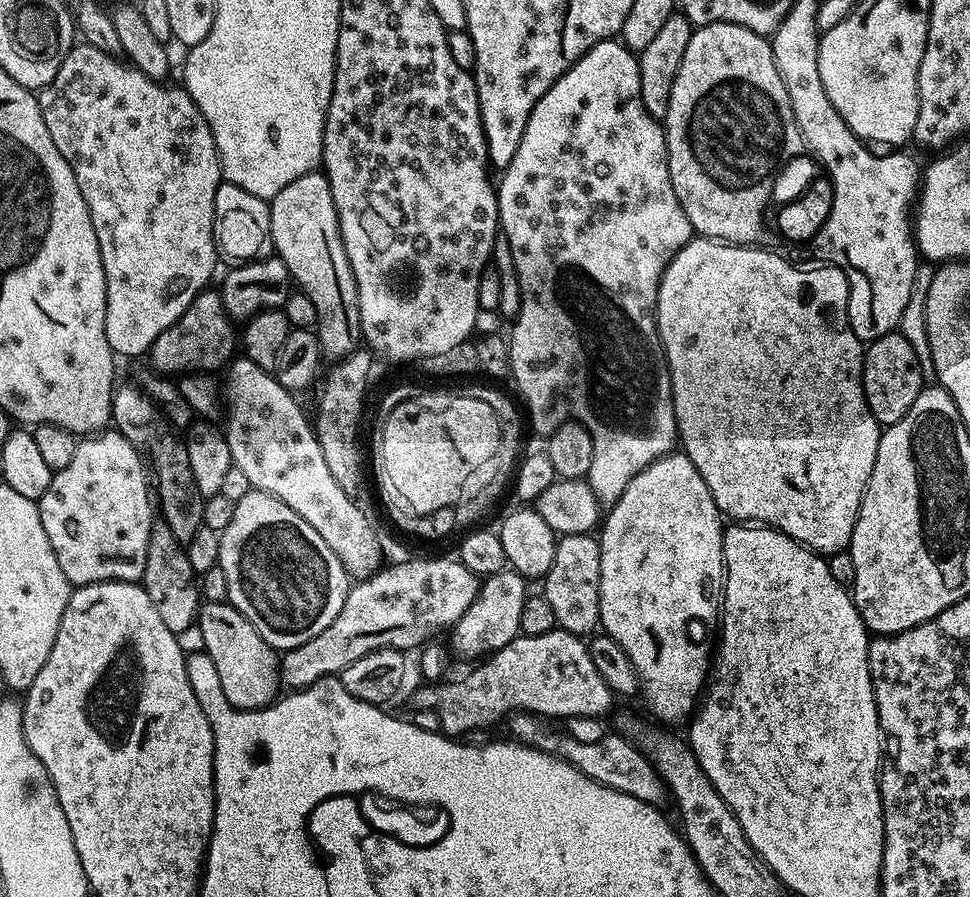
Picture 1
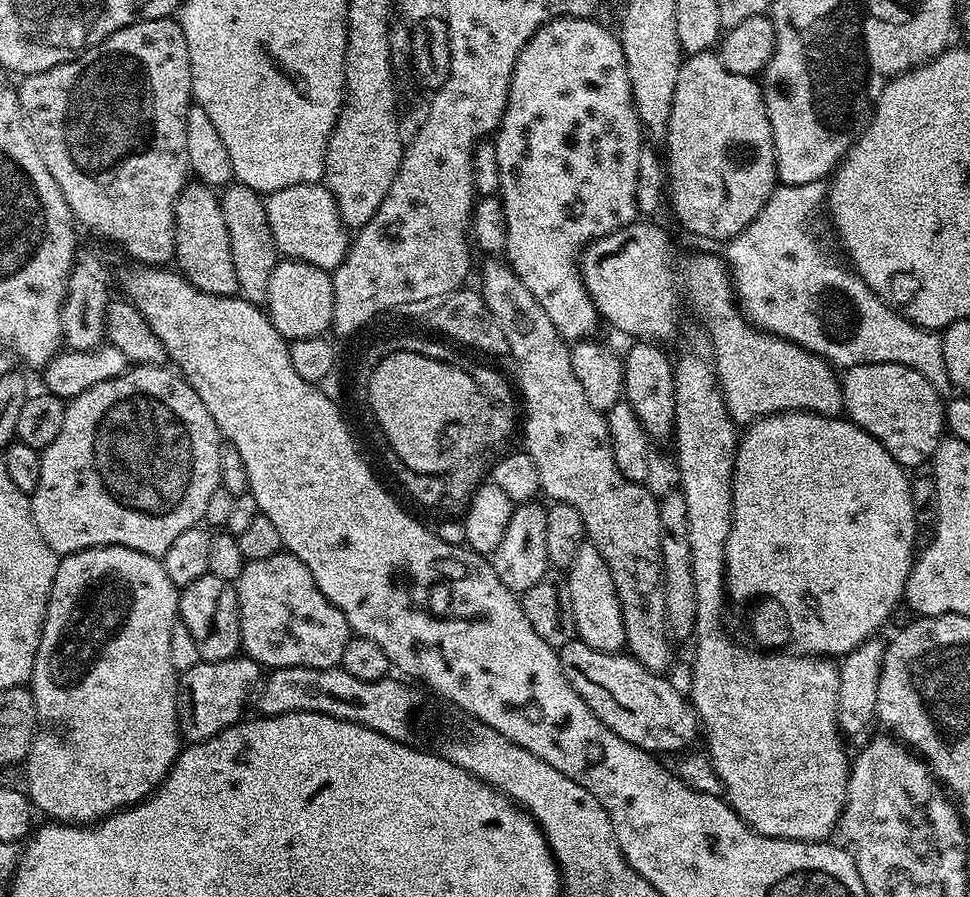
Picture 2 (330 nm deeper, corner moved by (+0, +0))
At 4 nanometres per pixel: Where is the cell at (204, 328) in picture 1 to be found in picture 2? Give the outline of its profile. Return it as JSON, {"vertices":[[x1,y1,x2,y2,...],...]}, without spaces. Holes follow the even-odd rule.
{"vertices":[[189,182,178,194,174,206,176,223,175,267,198,290,218,296,235,296,240,291,234,274,234,254,230,254,230,234,222,219,219,195,211,187]]}

